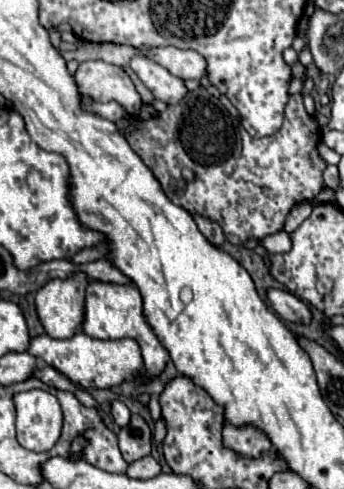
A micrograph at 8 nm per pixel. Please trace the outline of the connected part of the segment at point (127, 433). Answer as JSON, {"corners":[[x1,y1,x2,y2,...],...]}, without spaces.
{"corners":[[132,417,130,425,120,429,118,439,120,439,120,453,128,463,142,459,150,453,152,431,140,417]]}

